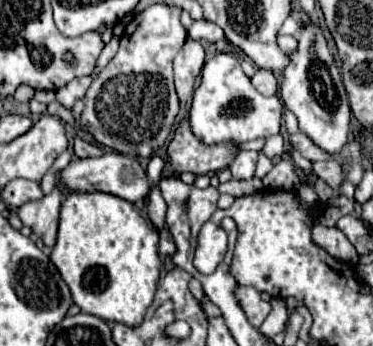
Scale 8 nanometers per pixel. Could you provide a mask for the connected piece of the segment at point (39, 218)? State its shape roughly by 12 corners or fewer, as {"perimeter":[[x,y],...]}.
{"perimeter":[[55,188],[19,208],[45,246],[57,238],[61,192]]}

